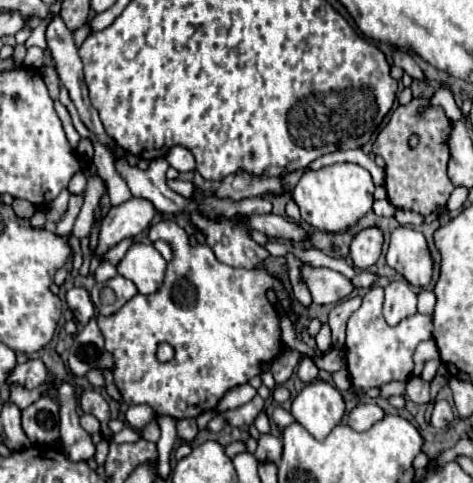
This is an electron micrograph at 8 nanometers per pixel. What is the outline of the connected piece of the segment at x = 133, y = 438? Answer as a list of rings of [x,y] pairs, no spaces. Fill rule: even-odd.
[[[125,426],[121,432],[117,432],[117,434],[111,434],[111,442],[137,442],[141,436],[139,436],[139,432],[137,430],[133,430],[133,428],[129,428],[129,426]]]

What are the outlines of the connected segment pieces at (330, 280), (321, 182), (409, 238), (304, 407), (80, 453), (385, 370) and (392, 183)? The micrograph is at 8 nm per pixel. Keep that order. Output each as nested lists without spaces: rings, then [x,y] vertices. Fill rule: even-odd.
[[[303,266],[301,276],[305,284],[309,286],[309,292],[317,304],[335,304],[341,302],[343,298],[351,296],[355,290],[353,282],[345,278],[339,272],[333,272],[329,268],[313,268],[313,266]]]
[[[333,164],[317,172],[307,170],[293,190],[293,200],[307,224],[325,232],[343,232],[372,210],[375,188],[371,174],[359,164]]]
[[[407,226],[395,228],[387,250],[387,264],[403,274],[409,284],[425,288],[431,280],[433,262],[423,234]]]
[[[317,380],[293,398],[291,414],[313,438],[325,440],[325,436],[343,420],[345,402],[337,388]]]
[[[63,382],[59,386],[59,404],[61,404],[61,442],[63,452],[73,462],[89,460],[95,456],[95,444],[91,436],[79,426],[79,416],[75,414],[75,396],[73,386]]]
[[[375,286],[363,296],[363,304],[347,322],[347,340],[345,340],[345,356],[347,370],[351,374],[351,384],[361,390],[369,390],[373,386],[383,386],[391,380],[407,380],[413,370],[413,350],[419,342],[429,340],[433,332],[433,320],[427,314],[417,312],[411,320],[403,320],[397,328],[385,324],[383,314],[383,288]]]
[[[413,98],[407,106],[399,106],[393,114],[389,124],[379,132],[373,154],[385,160],[385,190],[389,202],[395,208],[419,212],[423,216],[431,214],[435,208],[447,204],[449,194],[453,192],[451,180],[447,176],[447,162],[449,162],[449,138],[451,120],[445,116],[441,106],[431,106],[429,98]],[[419,106],[427,110],[421,114]],[[417,136],[417,146],[409,146],[409,138]]]

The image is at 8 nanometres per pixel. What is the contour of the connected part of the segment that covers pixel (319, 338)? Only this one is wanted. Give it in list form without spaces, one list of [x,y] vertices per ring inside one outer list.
[[[323,324],[321,332],[315,336],[315,342],[317,342],[317,348],[321,354],[325,354],[331,348],[331,330],[327,324]]]

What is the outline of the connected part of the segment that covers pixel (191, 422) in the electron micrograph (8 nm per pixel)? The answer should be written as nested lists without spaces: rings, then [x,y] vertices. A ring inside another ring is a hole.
[[[183,418],[177,422],[177,434],[183,442],[193,442],[197,432],[199,432],[199,428],[197,428],[195,418]]]

